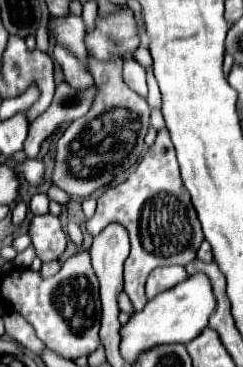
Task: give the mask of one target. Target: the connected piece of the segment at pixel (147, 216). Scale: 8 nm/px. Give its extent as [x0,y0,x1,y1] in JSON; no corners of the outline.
[86,131,203,311]

